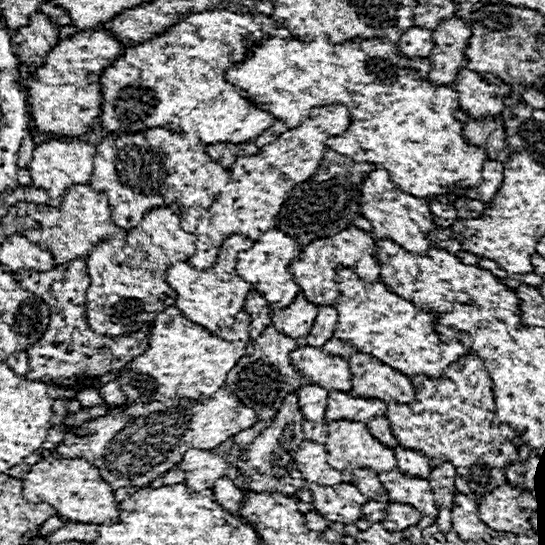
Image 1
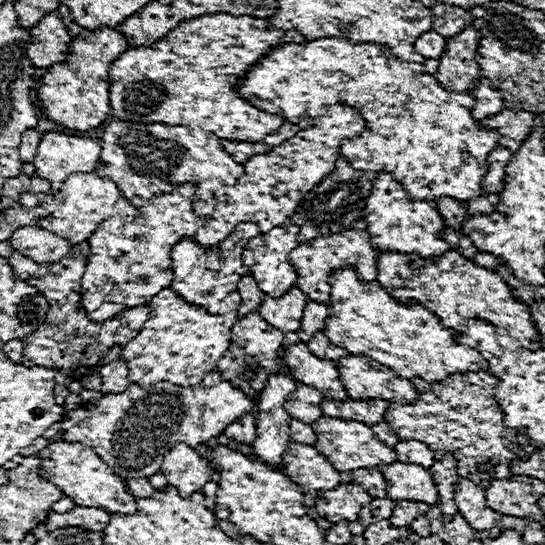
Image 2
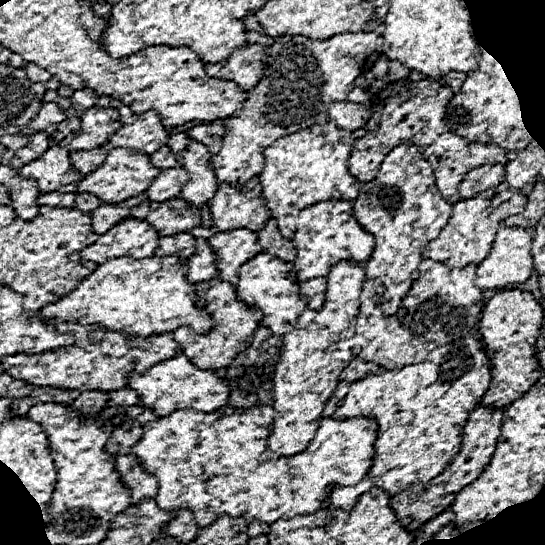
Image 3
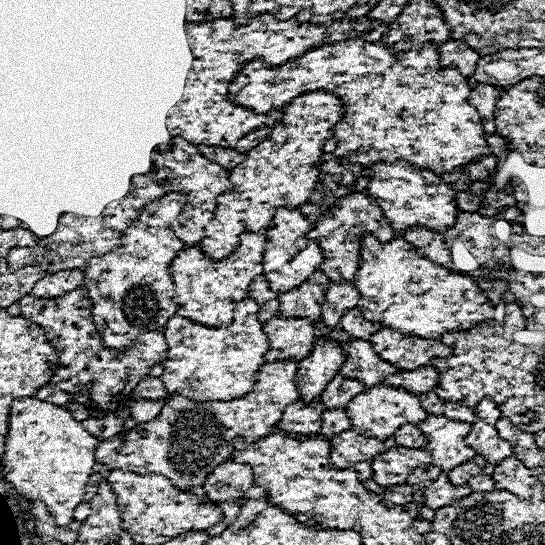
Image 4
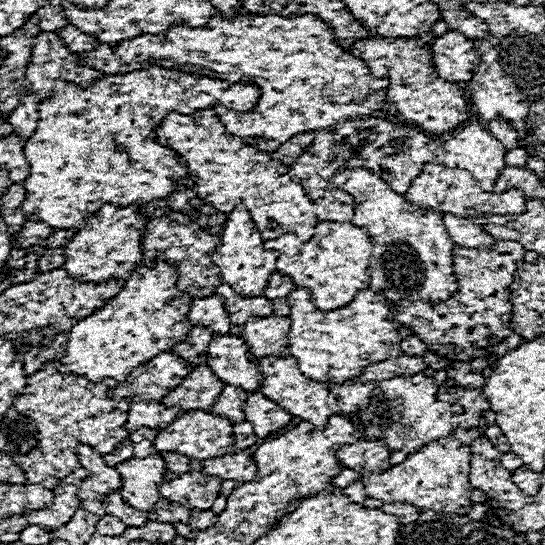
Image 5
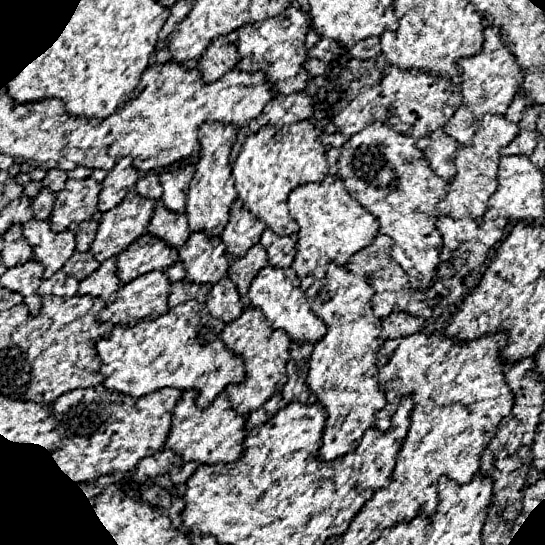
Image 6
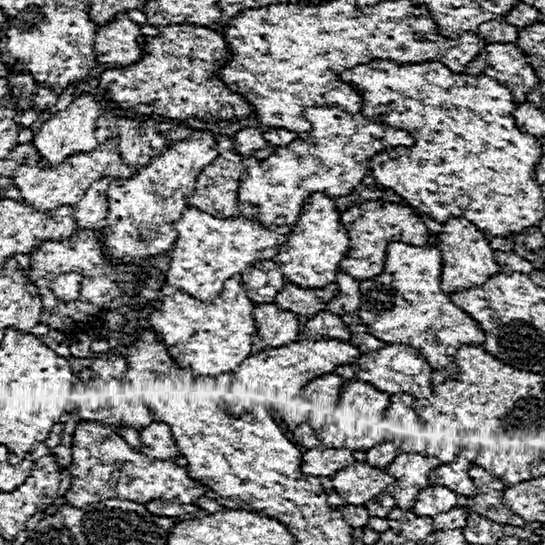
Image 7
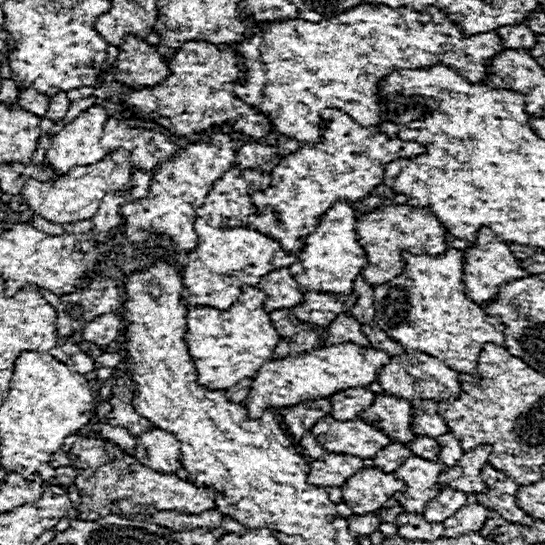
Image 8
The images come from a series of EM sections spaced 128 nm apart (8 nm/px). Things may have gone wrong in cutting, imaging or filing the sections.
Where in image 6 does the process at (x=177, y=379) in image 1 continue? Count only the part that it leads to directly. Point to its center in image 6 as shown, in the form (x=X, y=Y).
(x=266, y=169)

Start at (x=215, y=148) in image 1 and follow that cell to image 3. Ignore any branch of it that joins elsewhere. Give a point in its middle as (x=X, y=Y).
(x=356, y=370)

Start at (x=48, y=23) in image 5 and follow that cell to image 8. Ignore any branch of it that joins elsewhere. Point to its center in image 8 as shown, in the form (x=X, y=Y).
(x=541, y=23)

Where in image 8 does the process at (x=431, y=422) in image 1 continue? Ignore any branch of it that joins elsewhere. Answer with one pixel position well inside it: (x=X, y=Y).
(x=514, y=408)

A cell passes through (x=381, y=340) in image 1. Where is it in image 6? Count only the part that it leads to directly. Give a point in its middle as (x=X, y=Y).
(x=184, y=347)

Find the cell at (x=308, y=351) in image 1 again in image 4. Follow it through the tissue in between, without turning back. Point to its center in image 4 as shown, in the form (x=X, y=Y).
(x=365, y=365)

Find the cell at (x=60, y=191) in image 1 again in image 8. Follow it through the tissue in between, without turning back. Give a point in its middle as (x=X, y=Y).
(x=79, y=144)

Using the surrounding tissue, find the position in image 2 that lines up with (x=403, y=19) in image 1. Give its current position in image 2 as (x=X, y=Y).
(x=408, y=21)

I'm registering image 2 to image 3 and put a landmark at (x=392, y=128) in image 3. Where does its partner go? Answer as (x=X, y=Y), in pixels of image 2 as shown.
(x=95, y=335)

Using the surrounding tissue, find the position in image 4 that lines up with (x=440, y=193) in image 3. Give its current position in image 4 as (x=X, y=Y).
(x=89, y=294)

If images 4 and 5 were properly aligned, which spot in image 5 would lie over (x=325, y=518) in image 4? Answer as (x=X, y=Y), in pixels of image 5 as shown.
(x=275, y=524)

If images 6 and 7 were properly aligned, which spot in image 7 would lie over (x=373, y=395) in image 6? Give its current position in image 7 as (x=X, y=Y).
(x=322, y=125)

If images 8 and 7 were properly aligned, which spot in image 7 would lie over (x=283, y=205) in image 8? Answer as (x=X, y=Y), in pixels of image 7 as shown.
(x=274, y=192)

